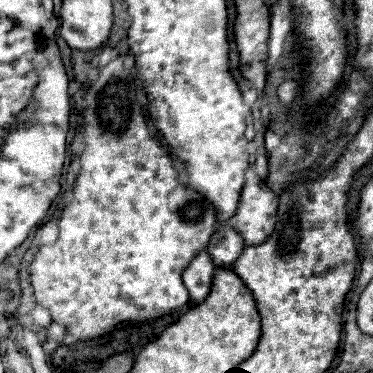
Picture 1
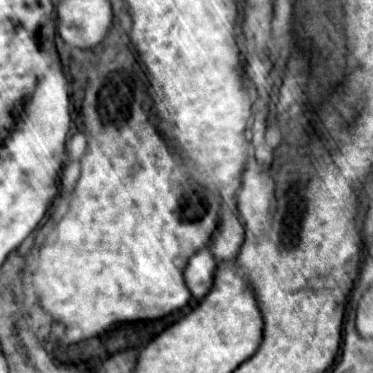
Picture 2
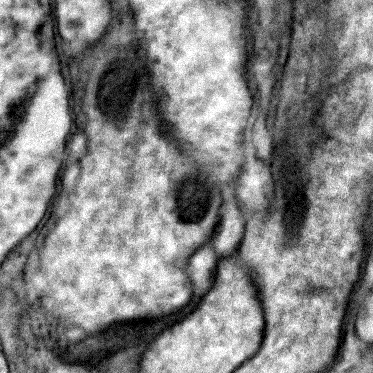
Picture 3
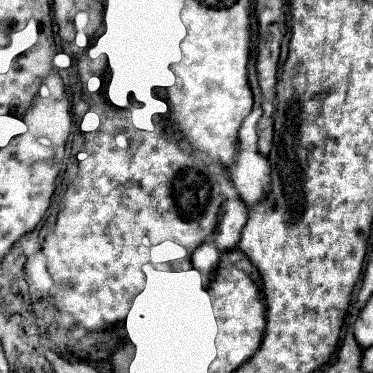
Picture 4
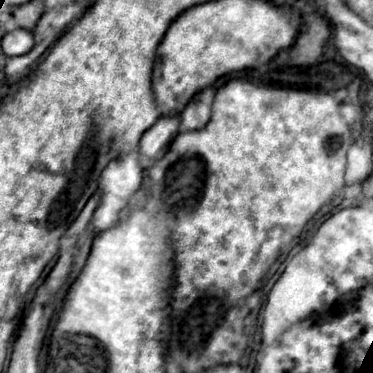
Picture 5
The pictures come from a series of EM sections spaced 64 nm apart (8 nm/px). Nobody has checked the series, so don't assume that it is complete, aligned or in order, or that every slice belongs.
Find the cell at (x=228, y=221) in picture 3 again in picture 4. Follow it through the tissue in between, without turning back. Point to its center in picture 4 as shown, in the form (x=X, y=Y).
(x=233, y=218)

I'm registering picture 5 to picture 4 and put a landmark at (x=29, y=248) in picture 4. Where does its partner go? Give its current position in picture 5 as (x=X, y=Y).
(x=356, y=191)

